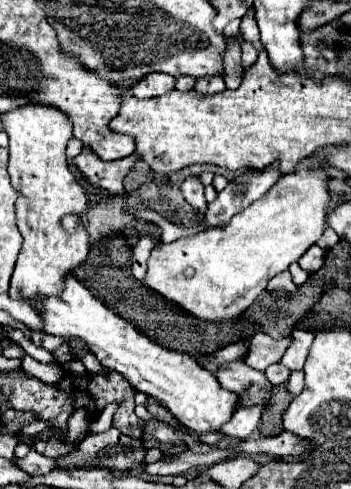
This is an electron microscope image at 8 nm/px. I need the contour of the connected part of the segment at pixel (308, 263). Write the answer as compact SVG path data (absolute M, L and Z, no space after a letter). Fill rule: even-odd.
M311 246L311 248L299 258L299 266L301 266L305 272L313 274L313 272L317 272L317 270L323 266L323 260L325 260L323 250L321 250L319 246Z

